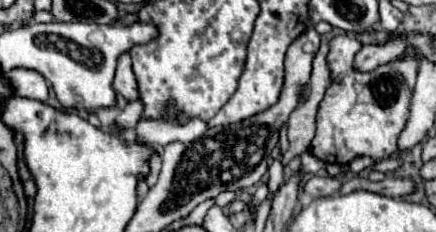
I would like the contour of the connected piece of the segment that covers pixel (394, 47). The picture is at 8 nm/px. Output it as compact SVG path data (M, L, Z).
M396 38L396 40L390 40L386 46L366 46L356 54L354 70L372 72L382 64L388 64L404 52L406 44L408 44L406 38Z

